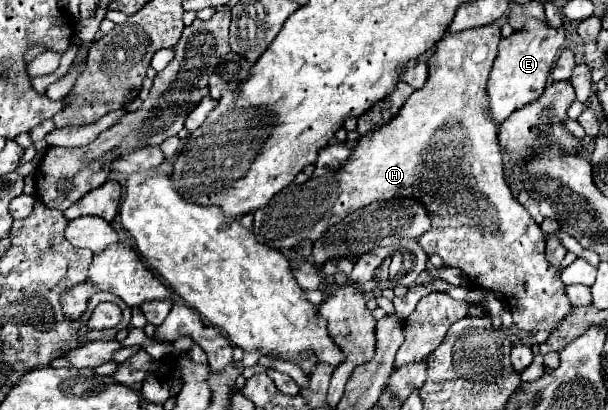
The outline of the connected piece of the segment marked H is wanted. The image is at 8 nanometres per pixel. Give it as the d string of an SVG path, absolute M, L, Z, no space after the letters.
M490 24L490 26L480 26L480 28L470 28L470 30L462 30L458 34L446 34L438 44L436 44L436 52L428 58L428 80L424 84L424 88L416 90L408 100L406 104L402 106L400 114L388 124L388 128L378 128L374 132L368 132L366 136L360 138L358 146L352 150L352 156L350 160L346 162L346 166L336 172L336 174L330 174L330 176L322 176L322 178L310 178L308 182L296 186L296 184L290 184L288 188L280 190L264 208L256 210L254 212L254 234L260 242L264 242L266 246L270 248L278 248L278 250L288 250L288 248L294 248L296 244L300 244L304 238L308 240L318 240L318 236L322 232L328 230L328 226L340 222L344 216L348 216L350 212L358 210L358 208L364 208L368 206L370 202L374 200L388 200L392 196L414 196L418 200L422 200L430 212L430 218L432 218L432 230L426 232L424 236L418 238L418 244L422 246L422 250L426 252L426 256L432 256L432 254L438 254L446 266L450 268L460 268L464 270L464 274L468 276L470 284L476 286L476 288L482 288L482 290L492 290L492 292L498 292L506 298L508 306L510 306L510 312L512 312L512 320L518 328L524 328L524 330L548 330L552 332L558 322L570 312L570 302L566 298L566 292L564 292L564 284L560 280L560 272L554 270L546 258L544 258L544 236L542 236L542 230L540 226L528 216L528 212L522 208L522 204L512 196L506 180L504 180L504 172L502 172L502 154L500 154L500 148L498 148L498 140L496 140L496 126L492 124L492 120L486 116L484 108L488 106L488 98L486 98L486 80L488 80L488 74L490 74L490 68L494 64L494 58L496 58L496 50L498 50L498 42L500 42L500 26L498 24Z

